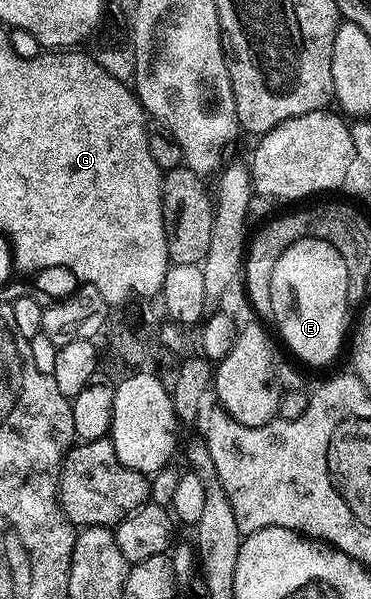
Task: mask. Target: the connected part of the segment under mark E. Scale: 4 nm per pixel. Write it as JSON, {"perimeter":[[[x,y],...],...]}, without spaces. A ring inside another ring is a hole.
{"perimeter":[[[302,237],[301,240],[295,241],[284,251],[277,259],[277,267],[273,267],[273,279],[271,280],[271,294],[273,295],[273,311],[271,317],[275,325],[279,328],[279,333],[283,336],[283,341],[304,361],[307,365],[327,365],[339,353],[339,348],[344,348],[345,338],[349,333],[349,325],[347,329],[347,309],[349,310],[349,298],[347,288],[349,287],[349,271],[345,267],[345,259],[341,259],[341,251],[337,251],[337,247],[333,247],[328,241],[322,241],[316,237]]]}

